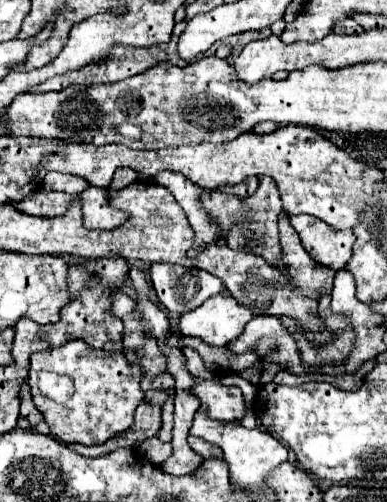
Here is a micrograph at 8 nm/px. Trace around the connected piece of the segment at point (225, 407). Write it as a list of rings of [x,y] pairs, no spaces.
[[[203,380],[193,384],[191,394],[195,394],[201,400],[201,406],[213,420],[239,420],[247,410],[241,390],[223,386],[217,380]]]

